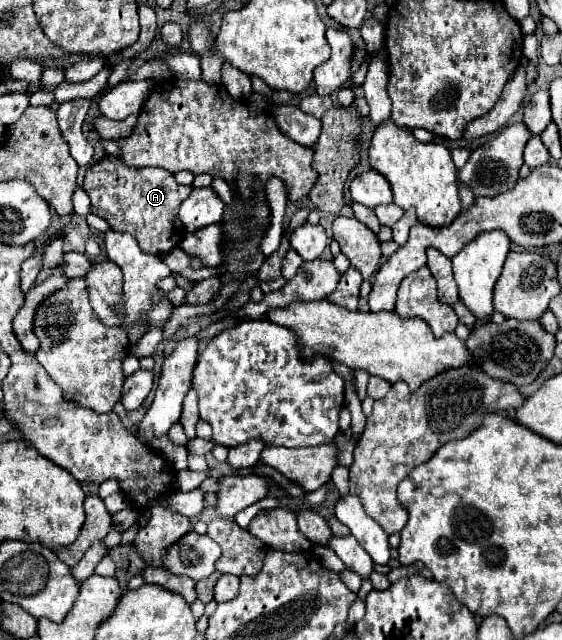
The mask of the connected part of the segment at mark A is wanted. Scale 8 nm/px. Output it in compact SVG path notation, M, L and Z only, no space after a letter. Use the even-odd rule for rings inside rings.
M106 155L88 167L84 177L84 191L92 201L92 213L106 219L112 231L132 235L140 249L150 255L164 257L174 247L178 247L186 235L178 217L178 209L180 203L190 195L190 187L176 183L170 171L154 167L134 169Z

